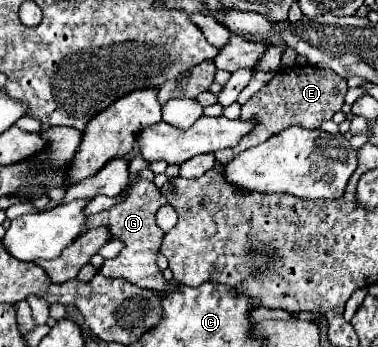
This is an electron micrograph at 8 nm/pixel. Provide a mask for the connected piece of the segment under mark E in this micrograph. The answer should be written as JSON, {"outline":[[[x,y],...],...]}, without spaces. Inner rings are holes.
{"outline":[[[305,65],[305,67],[291,67],[291,69],[277,71],[275,77],[241,107],[241,119],[249,121],[253,117],[255,129],[247,133],[239,141],[239,145],[217,151],[215,153],[217,161],[225,165],[231,161],[231,157],[237,157],[241,151],[267,141],[271,135],[277,135],[279,131],[291,125],[301,125],[305,129],[319,129],[323,121],[329,121],[333,113],[341,109],[345,91],[347,91],[347,83],[341,77],[337,77],[337,73],[333,73],[331,69],[313,69]]]}

